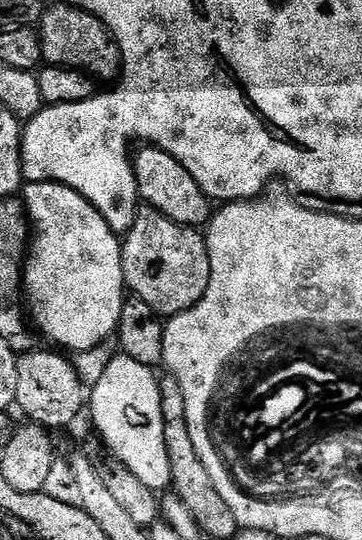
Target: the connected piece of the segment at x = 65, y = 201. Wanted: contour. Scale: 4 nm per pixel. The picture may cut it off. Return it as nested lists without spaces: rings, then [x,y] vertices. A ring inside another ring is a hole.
[[[28,182],[23,197],[32,229],[23,274],[32,322],[34,319],[51,340],[75,353],[108,342],[118,330],[127,300],[118,234],[90,201],[66,185]]]

